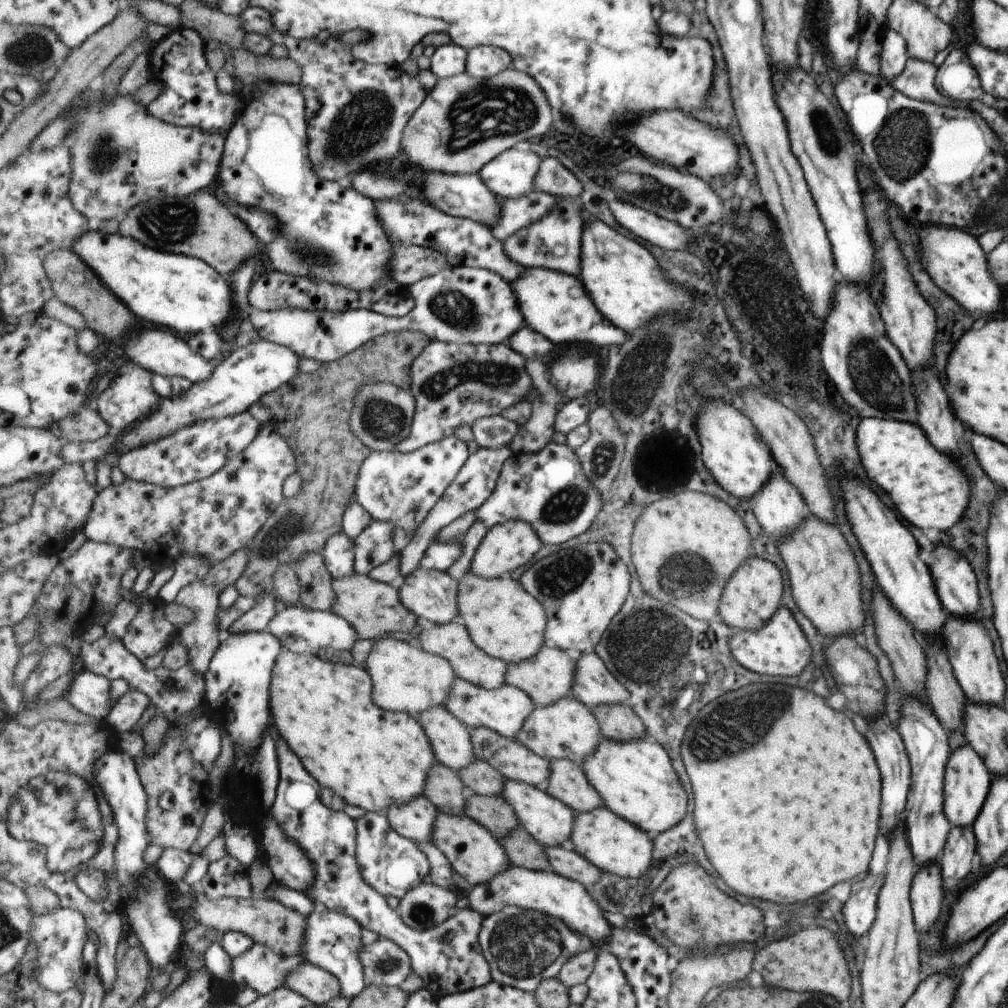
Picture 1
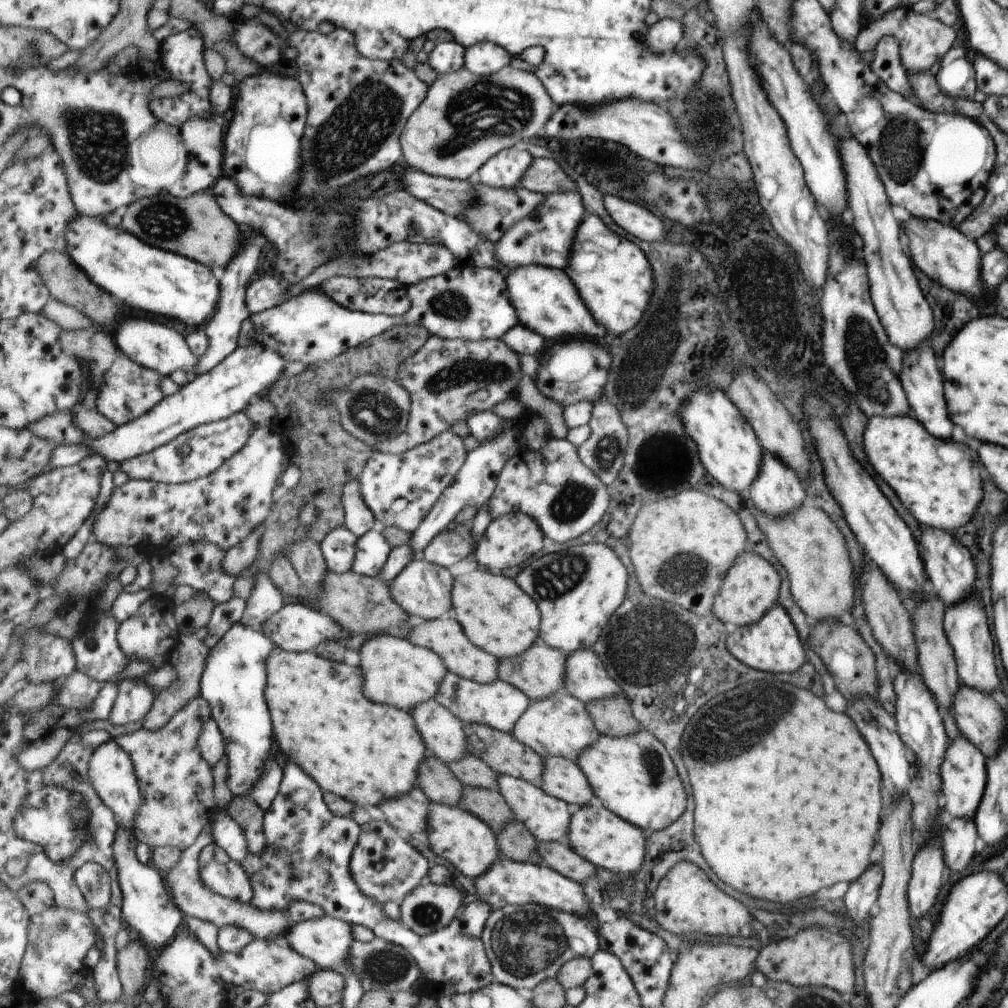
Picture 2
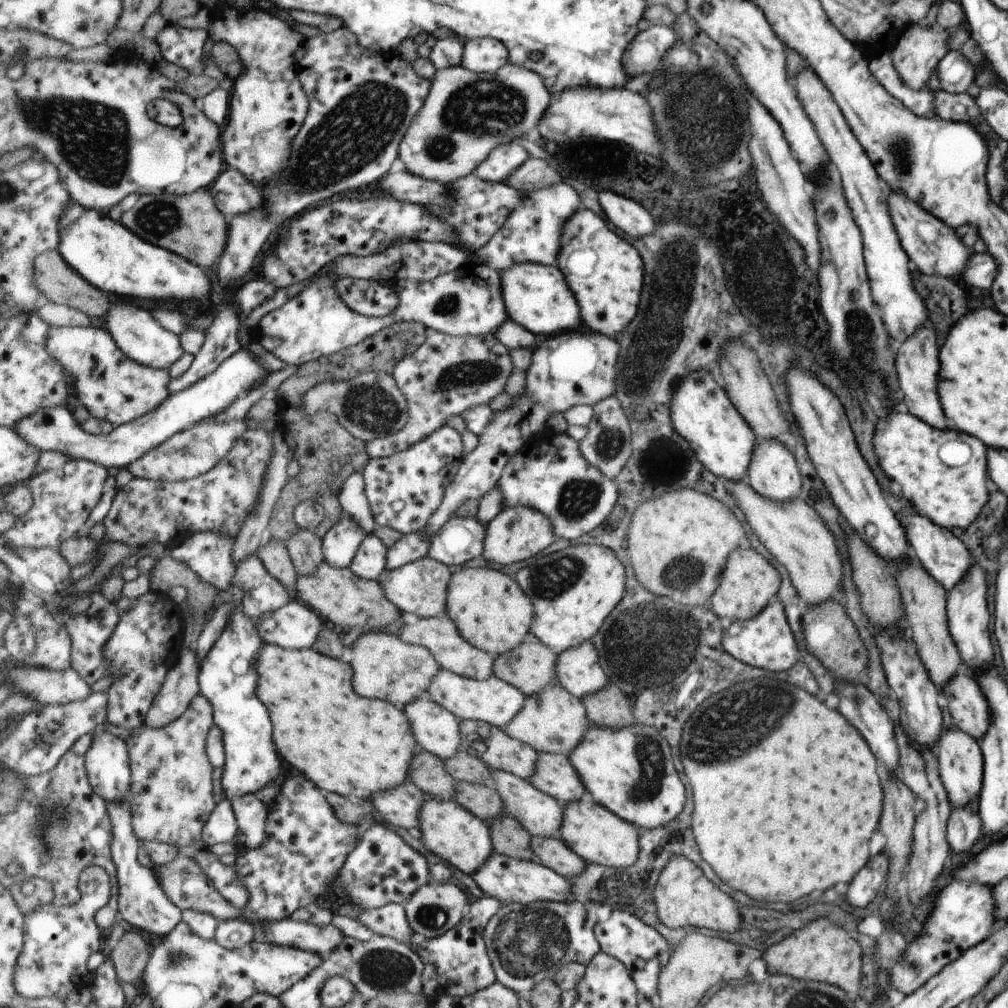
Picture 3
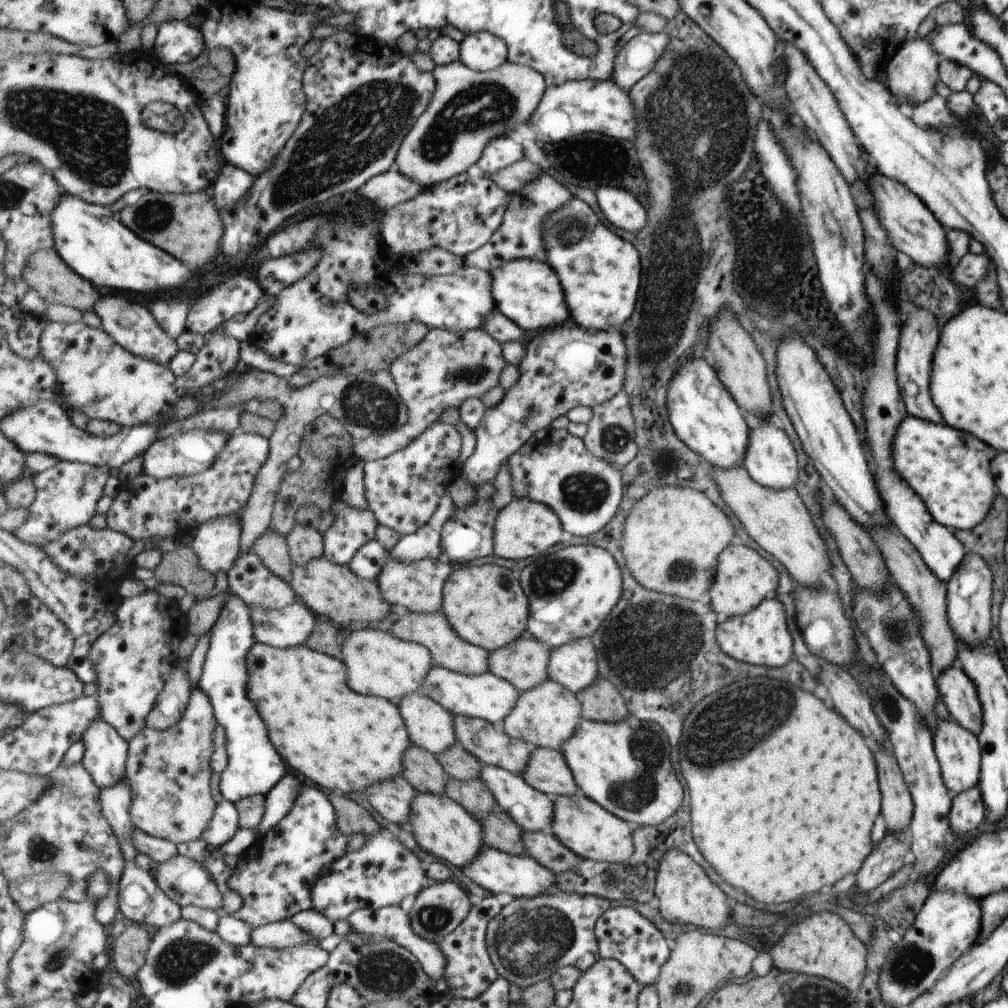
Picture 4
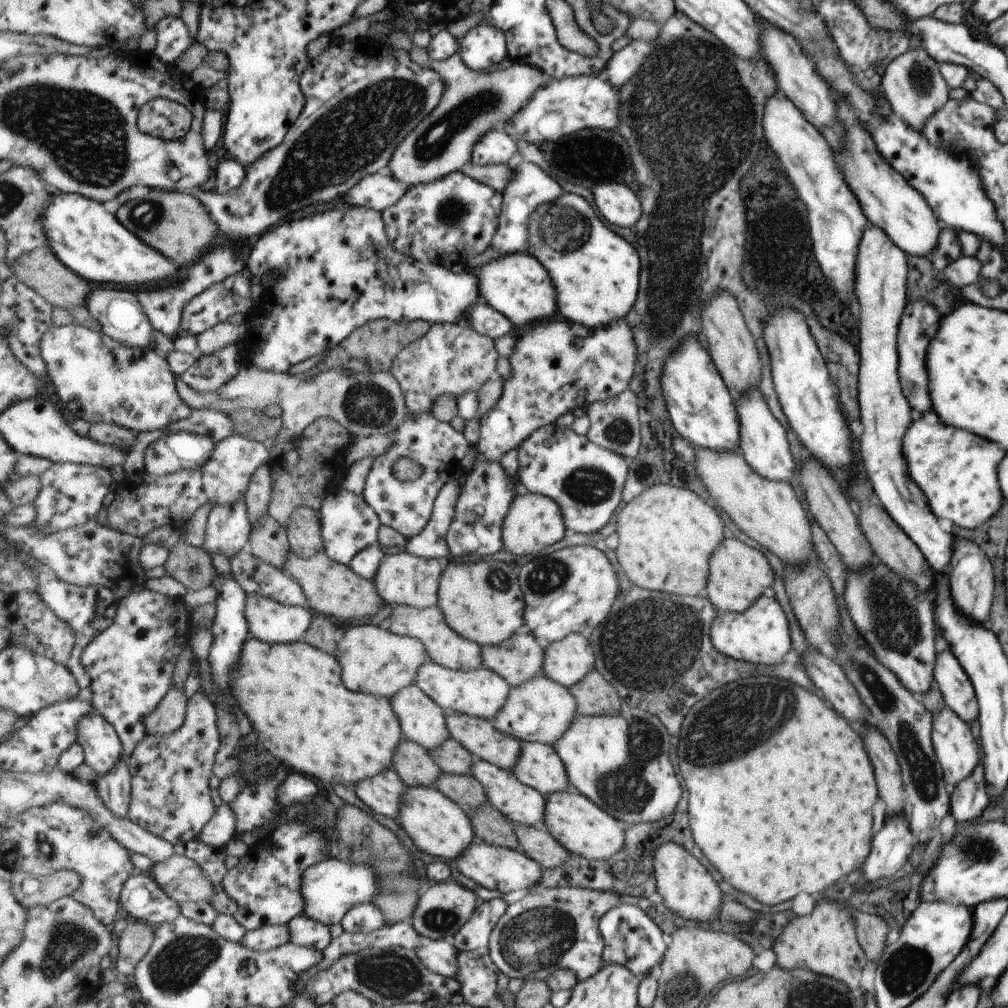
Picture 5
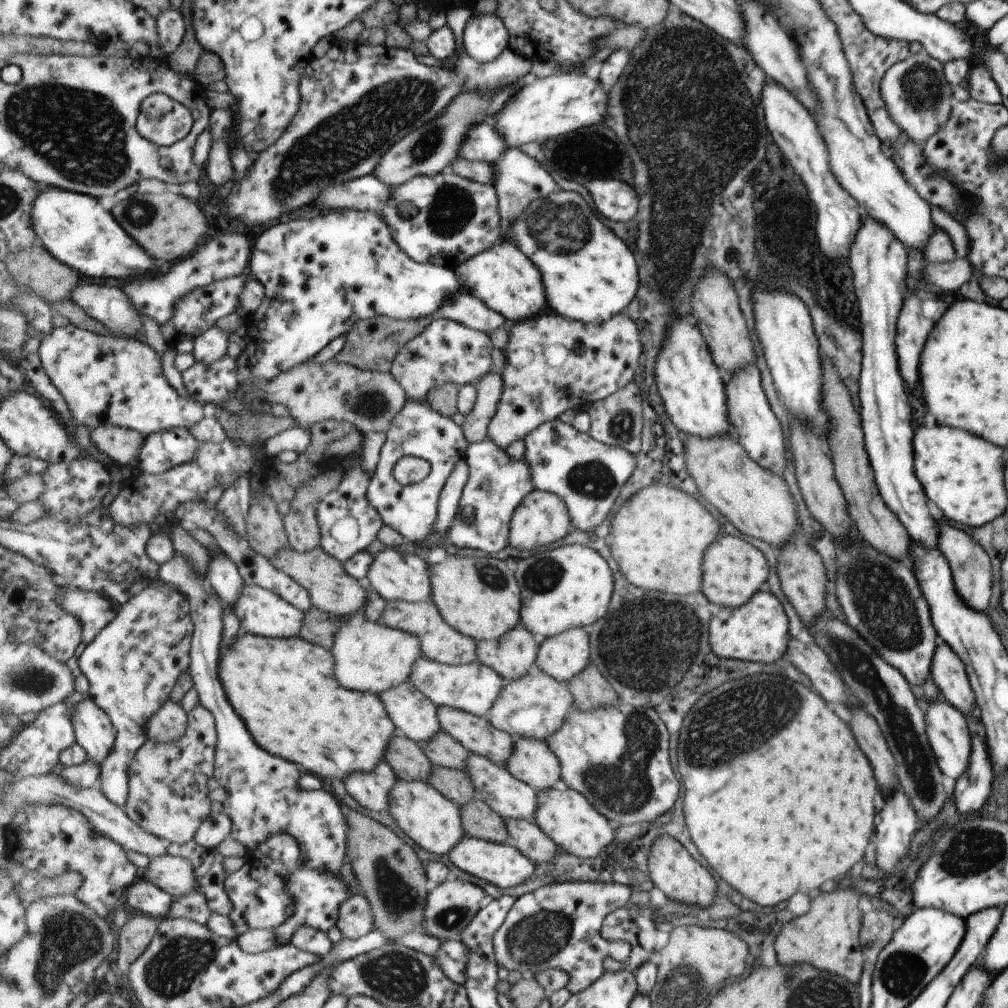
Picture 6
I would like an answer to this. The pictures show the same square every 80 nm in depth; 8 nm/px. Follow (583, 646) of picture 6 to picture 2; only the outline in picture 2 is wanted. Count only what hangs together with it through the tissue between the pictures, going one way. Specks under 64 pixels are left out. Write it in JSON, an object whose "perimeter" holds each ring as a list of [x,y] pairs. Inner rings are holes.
{"perimeter":[[[583,648],[568,655],[565,690],[585,704],[613,698],[622,693],[620,685],[608,674],[604,662],[593,648]]]}

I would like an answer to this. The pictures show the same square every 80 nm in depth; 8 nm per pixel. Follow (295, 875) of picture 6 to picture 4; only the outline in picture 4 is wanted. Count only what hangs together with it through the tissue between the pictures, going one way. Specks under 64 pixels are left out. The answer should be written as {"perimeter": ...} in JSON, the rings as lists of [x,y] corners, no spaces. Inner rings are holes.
{"perimeter":[[[382,830],[368,837],[358,851],[336,860],[335,867],[316,880],[312,886],[313,910],[324,914],[335,924],[347,921],[359,909],[399,907],[403,898],[417,897],[431,882],[421,860],[387,830]]]}

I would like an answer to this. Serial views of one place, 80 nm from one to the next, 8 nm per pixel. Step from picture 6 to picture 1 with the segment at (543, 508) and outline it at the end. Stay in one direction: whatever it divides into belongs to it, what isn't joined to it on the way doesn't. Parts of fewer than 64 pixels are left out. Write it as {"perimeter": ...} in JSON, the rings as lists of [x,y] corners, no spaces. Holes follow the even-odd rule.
{"perimeter":[[[509,520],[505,524],[497,524],[488,530],[482,543],[478,546],[470,564],[471,574],[477,574],[485,580],[509,576],[509,572],[515,572],[517,568],[529,564],[543,545],[539,534],[533,530],[529,522]]]}

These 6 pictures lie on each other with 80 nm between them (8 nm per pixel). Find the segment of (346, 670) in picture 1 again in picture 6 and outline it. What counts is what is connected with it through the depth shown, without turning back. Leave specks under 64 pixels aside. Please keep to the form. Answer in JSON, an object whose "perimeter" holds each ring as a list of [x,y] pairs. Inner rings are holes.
{"perimeter":[[[241,632],[241,634],[232,642],[232,645],[226,650],[222,651],[220,656],[219,674],[225,690],[228,694],[229,702],[233,708],[243,718],[245,716],[245,724],[248,726],[249,732],[253,732],[253,736],[259,745],[261,745],[267,752],[273,753],[275,756],[287,758],[295,764],[301,764],[305,770],[315,772],[315,774],[325,778],[347,780],[349,775],[357,771],[373,771],[379,766],[380,762],[385,760],[387,756],[388,744],[393,740],[393,736],[397,733],[396,724],[389,716],[388,710],[385,708],[383,700],[378,695],[373,693],[364,693],[361,691],[354,691],[351,689],[345,690],[339,680],[333,674],[333,666],[336,666],[336,658],[332,651],[329,651],[321,645],[305,640],[303,637],[291,638],[271,638],[266,636],[254,635],[251,633]]]}

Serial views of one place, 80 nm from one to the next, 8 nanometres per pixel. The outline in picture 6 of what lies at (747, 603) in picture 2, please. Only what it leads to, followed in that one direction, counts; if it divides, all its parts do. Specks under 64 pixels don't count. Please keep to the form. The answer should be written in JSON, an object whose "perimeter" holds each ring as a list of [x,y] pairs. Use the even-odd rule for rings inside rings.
{"perimeter":[[[722,532],[721,540],[717,540],[717,544],[709,548],[709,556],[705,556],[705,588],[701,588],[701,592],[708,597],[710,603],[717,606],[740,607],[751,599],[757,586],[765,582],[768,572],[765,558],[757,547],[753,547],[739,536]],[[713,574],[739,574],[739,576],[713,576]]]}

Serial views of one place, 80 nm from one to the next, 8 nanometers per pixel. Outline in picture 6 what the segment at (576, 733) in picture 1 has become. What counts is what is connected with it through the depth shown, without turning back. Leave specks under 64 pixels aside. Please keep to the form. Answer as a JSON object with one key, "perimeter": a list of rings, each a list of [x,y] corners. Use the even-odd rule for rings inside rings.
{"perimeter":[[[533,666],[531,671],[521,679],[506,682],[488,718],[498,729],[509,732],[516,738],[525,737],[545,741],[564,726],[565,719],[573,708],[575,708],[575,700],[568,684],[558,681],[539,667]]]}

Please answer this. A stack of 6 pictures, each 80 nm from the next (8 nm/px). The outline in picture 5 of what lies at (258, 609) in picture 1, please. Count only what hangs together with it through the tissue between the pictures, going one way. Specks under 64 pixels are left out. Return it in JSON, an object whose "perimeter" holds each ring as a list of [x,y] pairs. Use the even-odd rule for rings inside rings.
{"perimeter":[[[246,547],[230,560],[231,572],[247,594],[261,593],[286,605],[310,609],[309,599],[303,587],[285,570],[269,564]]]}

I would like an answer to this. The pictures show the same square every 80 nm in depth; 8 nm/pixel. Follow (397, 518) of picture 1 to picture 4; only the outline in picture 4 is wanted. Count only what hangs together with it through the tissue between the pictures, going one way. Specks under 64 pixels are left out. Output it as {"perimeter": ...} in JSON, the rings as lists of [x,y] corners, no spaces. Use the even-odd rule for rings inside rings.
{"perimeter":[[[435,422],[407,448],[387,458],[365,462],[368,506],[376,512],[381,525],[393,528],[404,537],[419,531],[432,519],[447,494],[447,486],[462,476],[461,440],[461,432],[453,425]]]}

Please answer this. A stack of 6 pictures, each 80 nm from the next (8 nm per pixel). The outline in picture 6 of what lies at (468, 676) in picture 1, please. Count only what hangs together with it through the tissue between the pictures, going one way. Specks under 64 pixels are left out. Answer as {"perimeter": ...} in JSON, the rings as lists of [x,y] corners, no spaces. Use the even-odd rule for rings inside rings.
{"perimeter":[[[393,599],[386,601],[381,621],[390,627],[416,634],[420,638],[423,654],[431,660],[448,665],[461,665],[472,663],[473,661],[479,663],[476,656],[477,641],[453,628],[444,619],[439,607],[436,606],[435,601],[432,599],[419,603]]]}

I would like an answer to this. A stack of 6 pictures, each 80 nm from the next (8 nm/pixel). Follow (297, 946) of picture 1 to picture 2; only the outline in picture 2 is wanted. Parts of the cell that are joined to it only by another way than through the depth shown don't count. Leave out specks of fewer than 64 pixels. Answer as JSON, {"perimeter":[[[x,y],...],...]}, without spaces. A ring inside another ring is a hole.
{"perimeter":[[[214,817],[209,820],[209,825],[205,828],[205,831],[201,832],[201,837],[197,838],[196,844],[193,844],[187,851],[183,851],[179,864],[165,875],[166,885],[175,904],[179,906],[185,915],[193,916],[193,918],[201,918],[205,922],[213,922],[219,929],[229,926],[239,926],[239,928],[249,930],[253,934],[254,939],[285,942],[289,934],[289,928],[293,926],[289,912],[257,908],[255,904],[216,894],[201,878],[201,874],[199,874],[199,854],[203,852],[205,846],[216,844],[215,838],[211,834],[213,832],[213,822],[215,822]]]}

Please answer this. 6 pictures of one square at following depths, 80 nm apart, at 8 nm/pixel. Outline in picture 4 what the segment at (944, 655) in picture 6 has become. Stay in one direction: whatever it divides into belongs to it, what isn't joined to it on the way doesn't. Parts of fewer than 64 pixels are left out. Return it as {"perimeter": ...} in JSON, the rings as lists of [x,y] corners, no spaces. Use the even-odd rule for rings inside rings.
{"perimeter":[[[954,663],[937,675],[936,683],[949,718],[972,733],[978,733],[983,724],[983,708],[975,682]]]}

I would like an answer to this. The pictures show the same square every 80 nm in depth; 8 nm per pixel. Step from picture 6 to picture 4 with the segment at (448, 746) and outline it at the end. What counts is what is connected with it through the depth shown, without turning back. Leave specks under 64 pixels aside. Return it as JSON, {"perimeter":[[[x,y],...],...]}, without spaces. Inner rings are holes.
{"perimeter":[[[460,742],[453,744],[447,751],[437,754],[437,758],[449,777],[459,780],[482,778],[483,763]]]}

